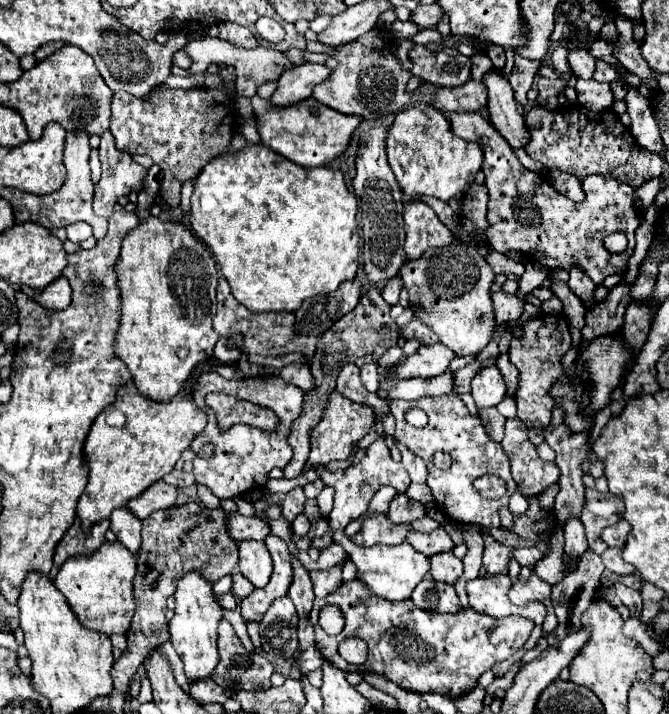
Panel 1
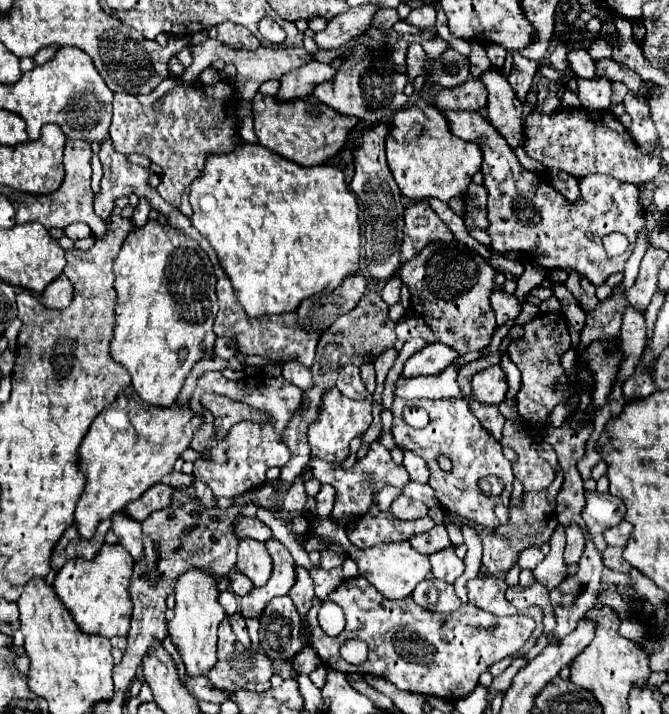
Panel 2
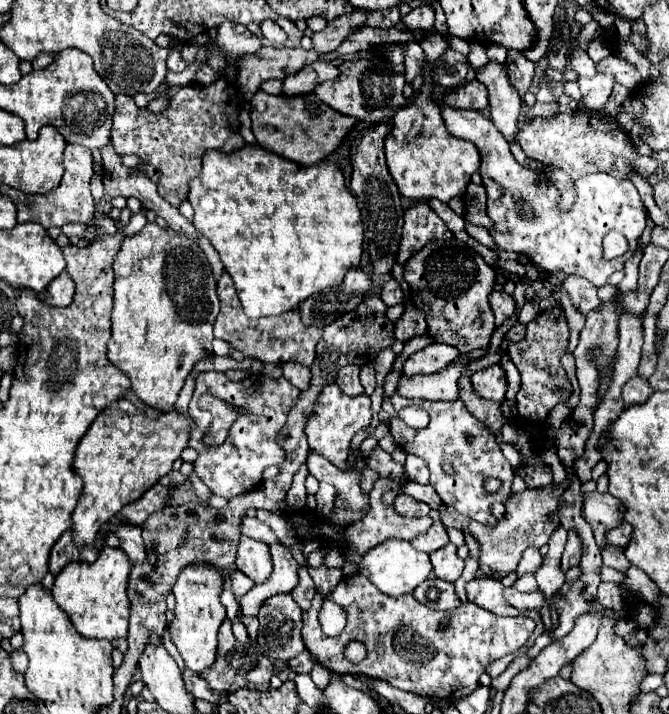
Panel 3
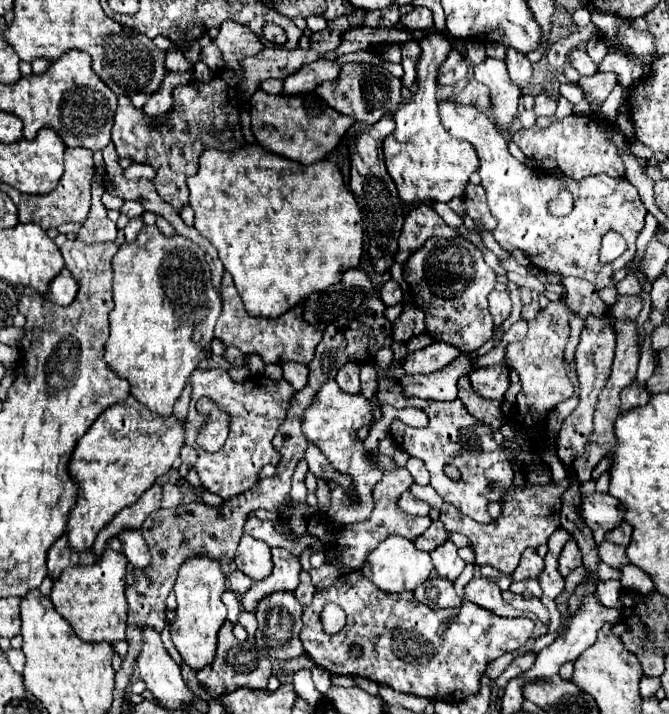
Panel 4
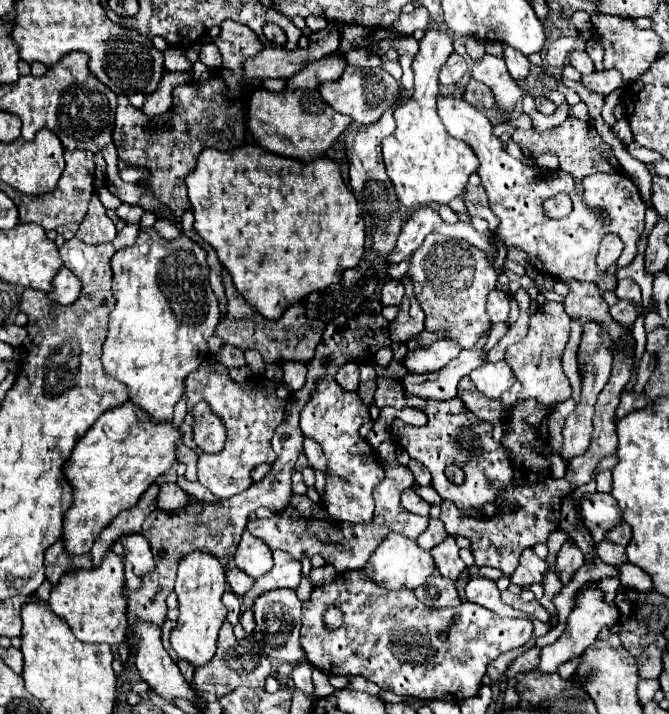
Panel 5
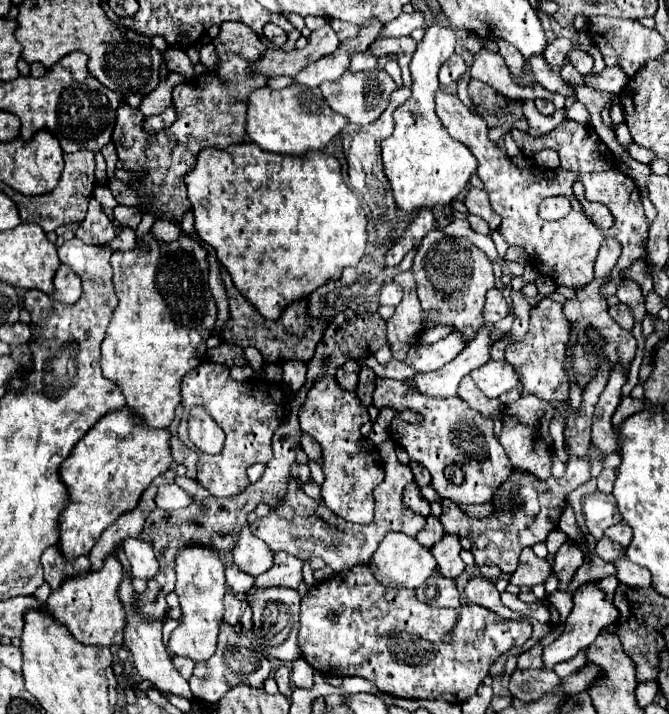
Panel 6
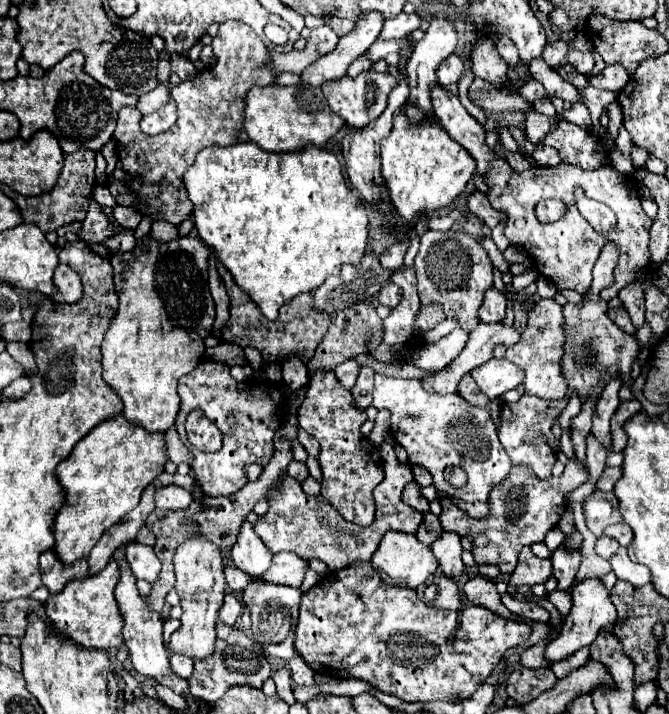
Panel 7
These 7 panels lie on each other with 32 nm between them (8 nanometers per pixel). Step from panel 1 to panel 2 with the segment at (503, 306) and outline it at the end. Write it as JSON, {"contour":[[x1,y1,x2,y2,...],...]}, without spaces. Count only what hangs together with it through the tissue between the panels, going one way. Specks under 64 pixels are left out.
{"contour":[[504,290,492,292,490,302,492,302,492,308,496,312,496,324,498,326,502,326,506,322,506,318,508,320,516,320,520,310,522,310,522,304,516,300,516,296,506,294]]}

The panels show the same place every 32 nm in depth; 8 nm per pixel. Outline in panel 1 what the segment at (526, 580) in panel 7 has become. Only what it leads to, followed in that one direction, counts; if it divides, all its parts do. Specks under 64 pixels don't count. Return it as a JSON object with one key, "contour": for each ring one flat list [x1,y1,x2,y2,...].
{"contour":[[520,548,520,550,512,552,512,554,514,554,514,558,516,558,522,566,530,566,530,568,534,568,536,562,542,558,542,552,540,552,538,548]]}

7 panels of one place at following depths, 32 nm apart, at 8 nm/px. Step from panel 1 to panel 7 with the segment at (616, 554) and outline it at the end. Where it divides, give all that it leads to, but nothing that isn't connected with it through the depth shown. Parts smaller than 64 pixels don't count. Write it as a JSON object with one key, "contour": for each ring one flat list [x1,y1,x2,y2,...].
{"contour":[[600,536,596,542,596,554,606,560,610,560,618,552,618,548,620,548,620,544,616,544,616,540,612,540,608,536]]}

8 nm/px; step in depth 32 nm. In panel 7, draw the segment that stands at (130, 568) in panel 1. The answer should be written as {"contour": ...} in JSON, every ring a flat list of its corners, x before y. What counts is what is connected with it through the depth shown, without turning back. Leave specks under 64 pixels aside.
{"contour":[[114,558,108,560,106,568,94,576,86,576,82,580,70,580,60,592,50,594,46,600,46,614,54,622,58,630,70,636,76,644,84,648,120,648,122,646,122,626,124,618,120,616,118,602,114,596,114,588,120,580,120,566]]}

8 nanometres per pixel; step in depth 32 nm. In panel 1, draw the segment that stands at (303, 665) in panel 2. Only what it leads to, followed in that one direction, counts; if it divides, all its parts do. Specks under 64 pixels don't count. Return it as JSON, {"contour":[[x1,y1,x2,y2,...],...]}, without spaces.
{"contour":[[318,646,308,648,308,650,300,656,300,668,302,668,302,672,306,672,306,674,312,672,312,670,316,670,316,668,320,668,322,662,324,662,324,656,322,656,322,652,320,652]]}

